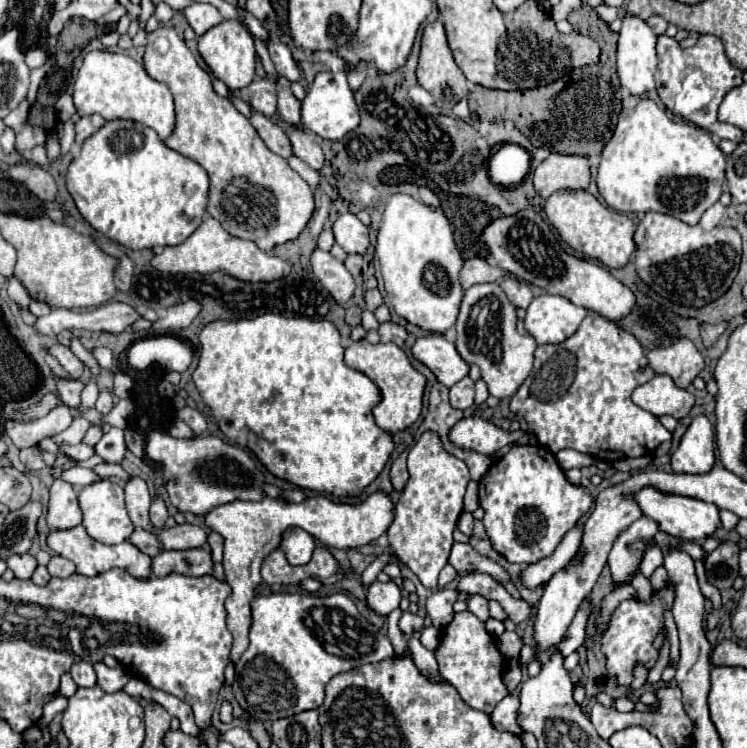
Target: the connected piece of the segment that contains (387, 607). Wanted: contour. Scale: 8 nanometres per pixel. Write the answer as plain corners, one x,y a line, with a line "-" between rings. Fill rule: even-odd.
374,581
370,587
368,587
368,593
366,593
366,603
368,607
386,617
388,613
392,613
394,609
398,609
400,605
400,589
394,581
390,583
380,583
380,581

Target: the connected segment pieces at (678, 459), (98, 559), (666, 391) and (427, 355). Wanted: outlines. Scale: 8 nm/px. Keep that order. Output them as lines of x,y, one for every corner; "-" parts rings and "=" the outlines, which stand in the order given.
704,415
694,417
670,465
674,473
708,473
714,467
714,427
=
82,525
74,527
74,529
68,529
68,531
50,531
48,545
58,555
70,559
76,565
76,573
86,575
86,577
94,577
94,575
104,573
104,571
110,571
114,567
122,567
132,577
138,577
138,579
150,579
150,575
152,575
150,573
150,565
152,565
152,557
150,555
144,555
130,541
122,541
120,545
104,545
104,543
98,543
92,537
88,537
88,533
84,531
=
656,375
652,381
634,389
632,401
656,417
672,415
674,419
682,419
690,413
694,395
676,387
668,375
=
444,335
420,337
412,347
412,355
424,363
446,387
452,387
470,371
470,365
466,365
466,361
458,355
454,343

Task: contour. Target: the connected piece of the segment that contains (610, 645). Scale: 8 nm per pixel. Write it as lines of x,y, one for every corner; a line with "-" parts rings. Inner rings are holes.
666,585
662,591
652,593
650,603
640,599
622,601
616,611
612,613
612,621
608,631
602,635
600,649
606,657
606,669
616,679
618,685
630,685
634,679
634,667
644,665
646,669
652,669
660,651
654,647
656,635
664,629
664,611
672,609
674,603
674,587

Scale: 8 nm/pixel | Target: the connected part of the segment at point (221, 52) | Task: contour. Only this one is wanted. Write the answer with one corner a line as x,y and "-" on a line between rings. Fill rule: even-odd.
222,21
220,25
212,27
198,39
198,51
204,57
206,65
212,69
214,77
224,81
232,91
238,91
252,83
254,79
254,65
256,65
256,47
252,35
240,21

